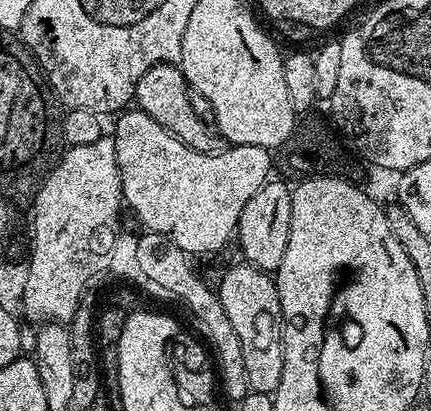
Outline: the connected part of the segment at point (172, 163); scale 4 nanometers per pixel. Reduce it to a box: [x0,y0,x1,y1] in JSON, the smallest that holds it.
[112,110,271,254]

